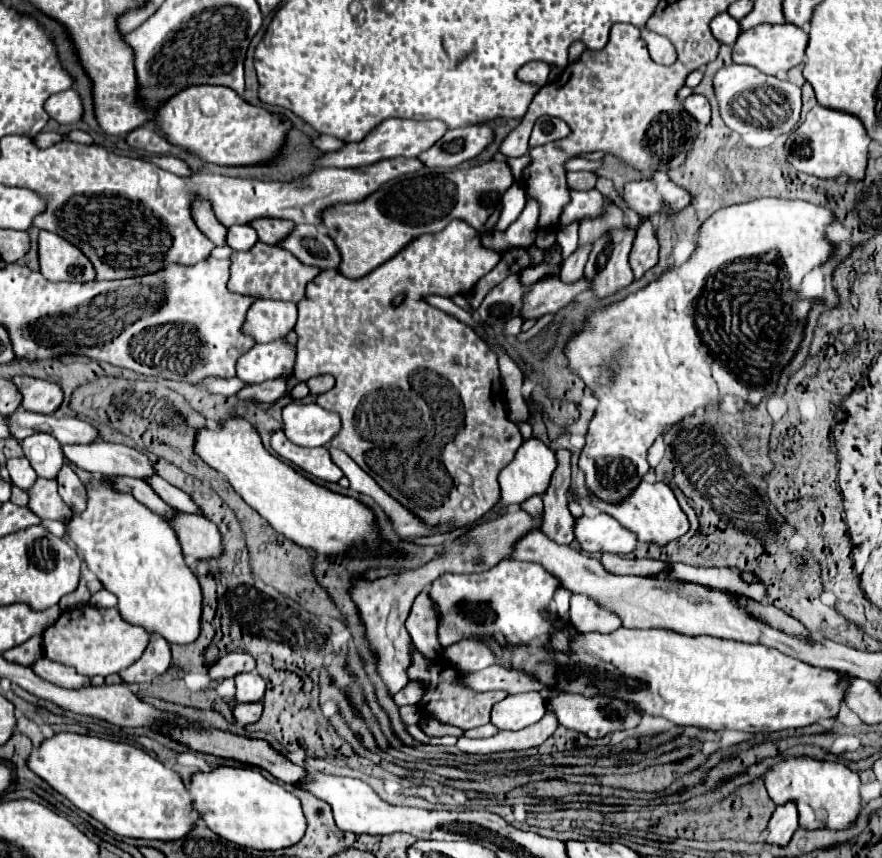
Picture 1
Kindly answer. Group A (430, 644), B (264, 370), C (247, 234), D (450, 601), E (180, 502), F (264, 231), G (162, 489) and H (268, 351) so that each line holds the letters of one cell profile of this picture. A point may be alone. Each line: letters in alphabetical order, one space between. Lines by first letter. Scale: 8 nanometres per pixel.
A
B H
C
D
E G
F

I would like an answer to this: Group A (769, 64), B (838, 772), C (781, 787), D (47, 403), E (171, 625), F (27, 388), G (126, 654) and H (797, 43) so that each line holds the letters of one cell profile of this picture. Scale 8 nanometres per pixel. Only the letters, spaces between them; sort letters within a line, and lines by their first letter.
A H
B C
D F
E
G

